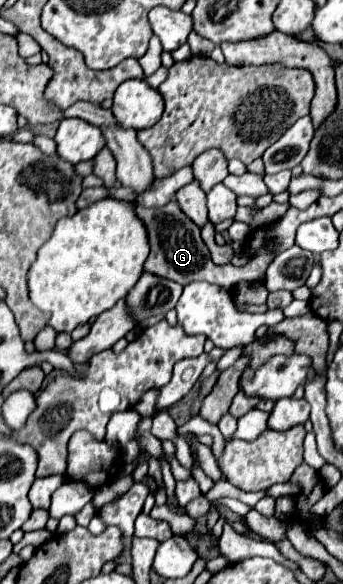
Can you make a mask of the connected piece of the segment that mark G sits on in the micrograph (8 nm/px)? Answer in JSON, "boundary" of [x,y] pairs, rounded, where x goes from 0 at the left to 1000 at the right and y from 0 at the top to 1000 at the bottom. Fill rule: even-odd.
{"boundary":[[[507,341],[478,354],[420,354],[414,348],[402,348],[397,368],[414,375],[414,382],[431,392],[437,437],[420,450],[420,464],[478,474],[478,478],[496,478],[496,481],[513,481],[525,488],[548,488],[560,481],[601,481],[601,485],[647,488],[653,495],[682,495],[706,481],[735,481],[735,478],[764,474],[764,467],[776,464],[776,457],[799,443],[805,420],[793,416],[793,430],[781,430],[781,423],[770,423],[764,433],[735,440],[711,457],[624,454],[624,447],[612,443],[606,423],[595,420],[595,413],[583,406],[583,392],[571,392],[571,385],[560,385],[560,378],[519,358],[519,348]]]}

